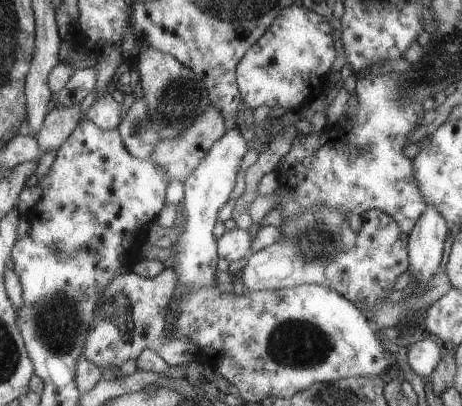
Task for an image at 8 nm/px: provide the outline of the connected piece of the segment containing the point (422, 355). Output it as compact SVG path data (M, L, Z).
M422 334L408 350L411 369L421 377L429 378L441 361L442 347L437 345L437 339Z

